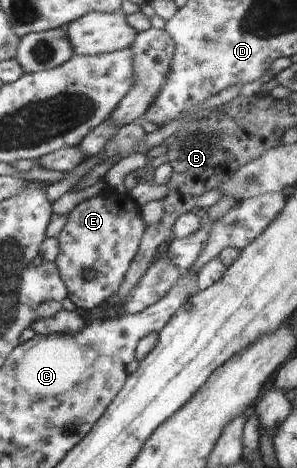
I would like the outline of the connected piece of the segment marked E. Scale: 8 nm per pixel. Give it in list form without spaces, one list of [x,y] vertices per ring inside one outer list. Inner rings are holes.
[[[106,189],[101,195],[91,196],[81,201],[67,216],[67,222],[57,238],[59,252],[55,263],[61,280],[67,287],[69,300],[83,310],[91,310],[118,292],[127,269],[137,254],[147,224],[141,216],[141,208],[129,193],[119,194],[111,189]],[[85,270],[92,270],[90,278],[85,278],[83,274]]]

